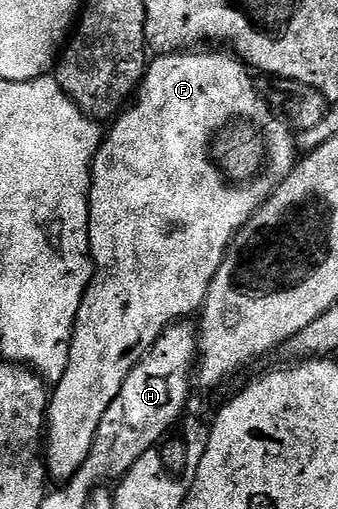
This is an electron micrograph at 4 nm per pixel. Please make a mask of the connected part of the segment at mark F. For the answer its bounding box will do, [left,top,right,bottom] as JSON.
[44,52,296,480]

